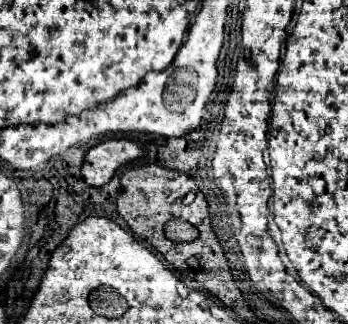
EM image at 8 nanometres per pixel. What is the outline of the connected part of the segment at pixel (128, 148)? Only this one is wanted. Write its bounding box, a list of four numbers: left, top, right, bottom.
[82,140,144,186]

